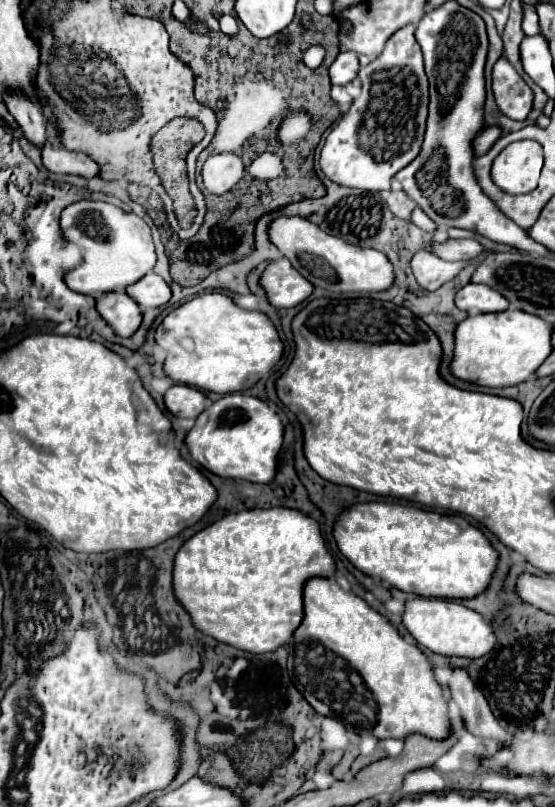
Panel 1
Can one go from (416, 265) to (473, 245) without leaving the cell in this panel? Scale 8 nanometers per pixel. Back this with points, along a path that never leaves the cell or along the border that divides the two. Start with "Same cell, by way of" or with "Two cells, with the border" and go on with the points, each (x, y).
Two cells, with the border (427, 248), (435, 256), (448, 261), (467, 261), (478, 257), (485, 250)

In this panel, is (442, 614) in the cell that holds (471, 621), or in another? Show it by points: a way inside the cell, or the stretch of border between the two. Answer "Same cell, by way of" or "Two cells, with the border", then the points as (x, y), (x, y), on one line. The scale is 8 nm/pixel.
Same cell, by way of (445, 624)

